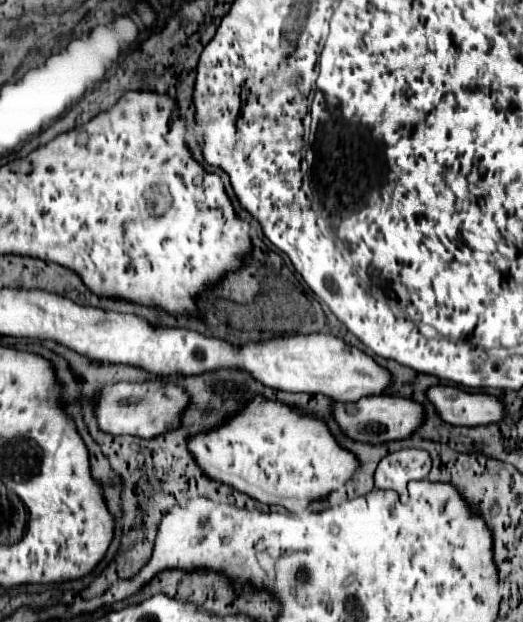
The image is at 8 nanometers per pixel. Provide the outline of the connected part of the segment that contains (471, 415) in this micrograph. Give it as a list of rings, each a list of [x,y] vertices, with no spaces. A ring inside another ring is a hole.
[[[433,386],[427,392],[441,418],[455,426],[497,424],[505,416],[503,402],[489,394],[471,394],[455,386]]]

